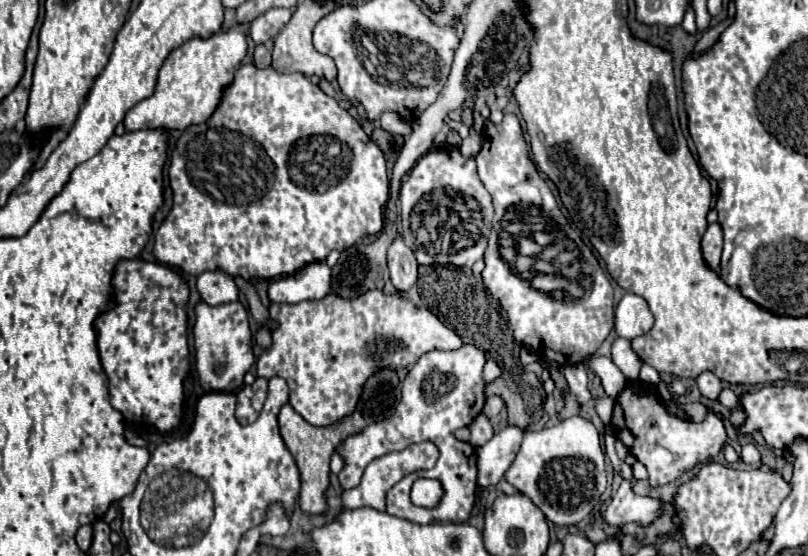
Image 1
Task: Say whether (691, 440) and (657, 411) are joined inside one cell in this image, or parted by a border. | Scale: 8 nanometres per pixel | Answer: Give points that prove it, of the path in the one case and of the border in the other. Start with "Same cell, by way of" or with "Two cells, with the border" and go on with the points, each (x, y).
Same cell, by way of (671, 433)

